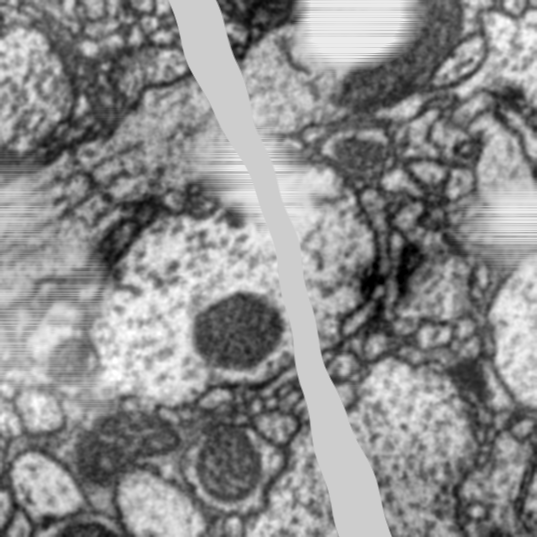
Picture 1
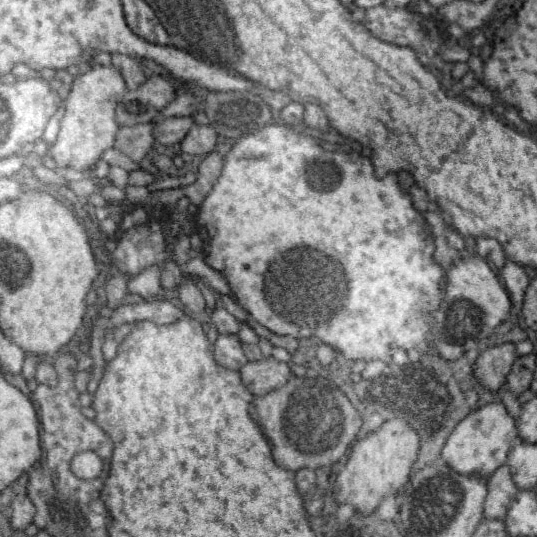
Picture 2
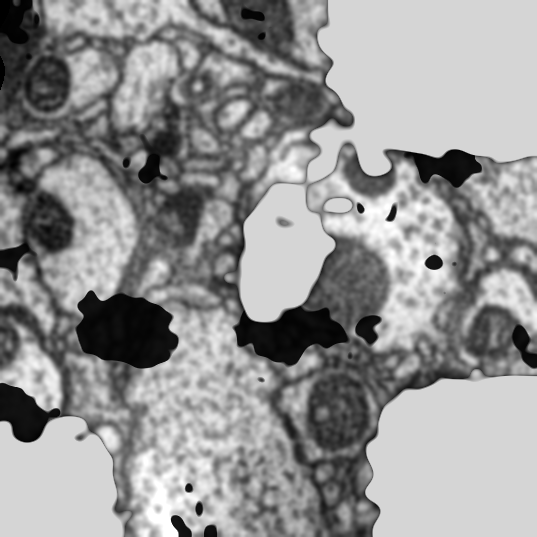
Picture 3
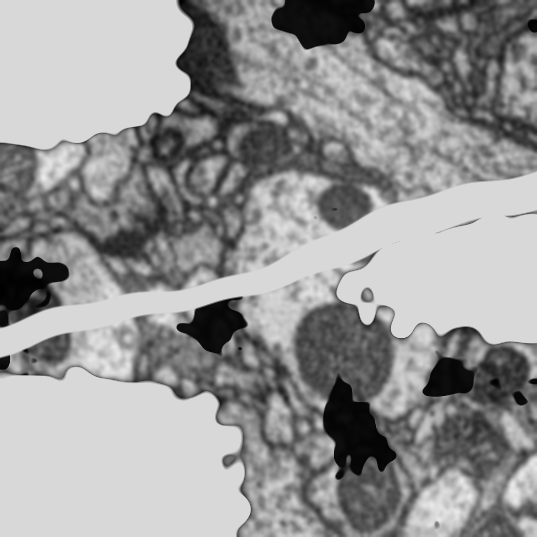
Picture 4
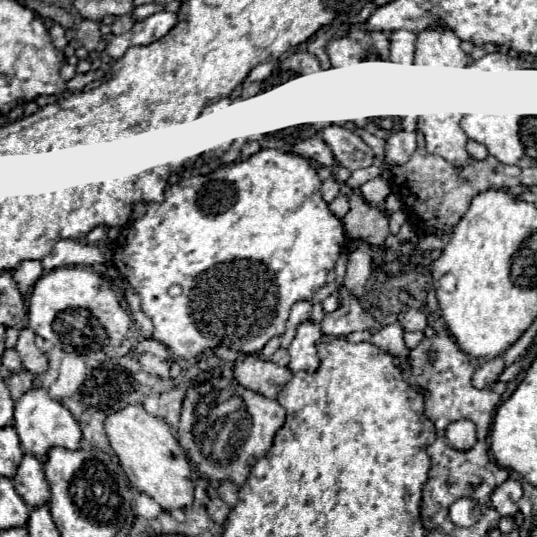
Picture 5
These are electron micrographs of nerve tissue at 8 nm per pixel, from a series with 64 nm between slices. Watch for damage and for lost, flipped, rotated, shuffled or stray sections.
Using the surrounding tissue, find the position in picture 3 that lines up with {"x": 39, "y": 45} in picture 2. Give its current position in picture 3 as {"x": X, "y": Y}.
{"x": 100, "y": 16}

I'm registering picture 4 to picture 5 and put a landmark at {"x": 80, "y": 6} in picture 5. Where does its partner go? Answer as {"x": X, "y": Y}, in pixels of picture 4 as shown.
{"x": 465, "y": 34}

